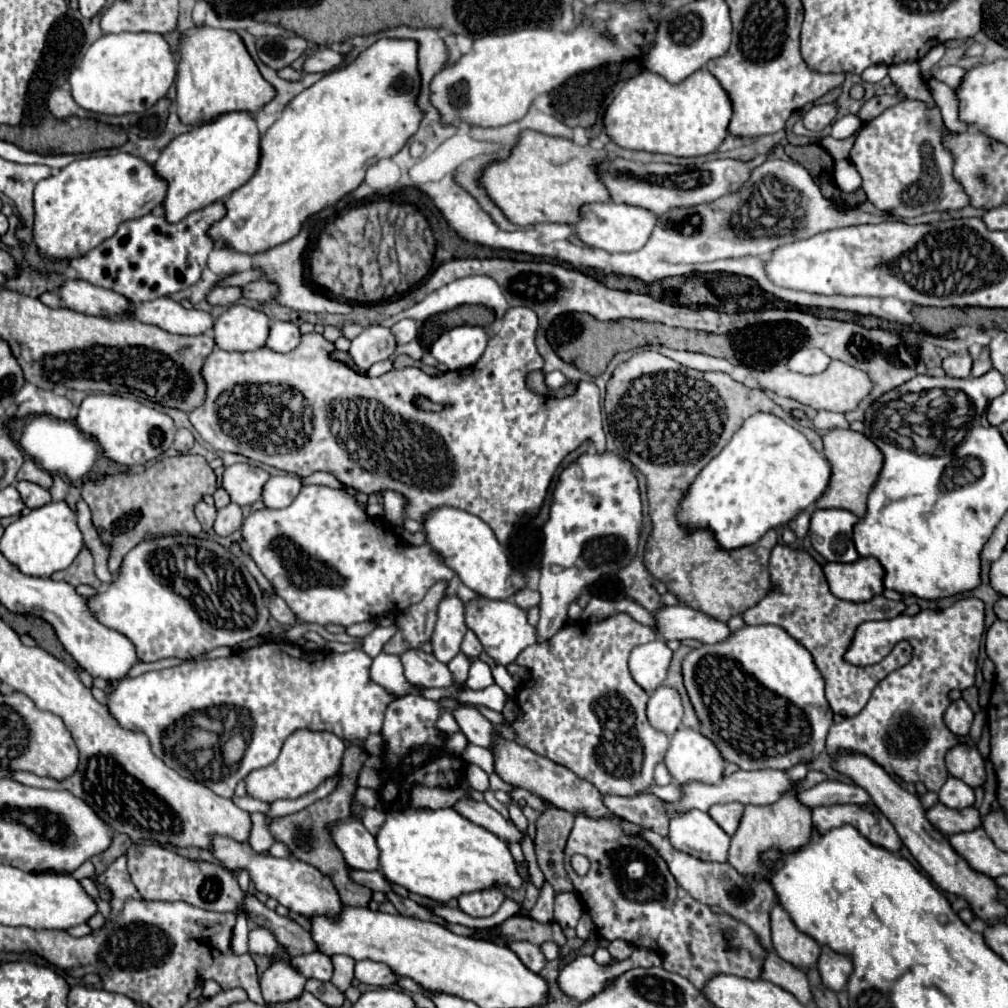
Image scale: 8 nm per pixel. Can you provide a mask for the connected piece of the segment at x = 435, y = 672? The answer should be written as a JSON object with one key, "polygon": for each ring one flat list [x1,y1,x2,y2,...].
{"polygon":[[409,649,401,655,405,675,409,683,419,683,423,687,451,687,453,673,445,663,427,655,423,649]]}

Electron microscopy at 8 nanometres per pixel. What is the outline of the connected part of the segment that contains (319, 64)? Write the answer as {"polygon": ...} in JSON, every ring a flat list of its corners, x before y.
{"polygon":[[323,49,323,51,317,51,305,59,303,73,327,73,327,71,335,69,341,61,343,61,341,53,335,53,331,49]]}

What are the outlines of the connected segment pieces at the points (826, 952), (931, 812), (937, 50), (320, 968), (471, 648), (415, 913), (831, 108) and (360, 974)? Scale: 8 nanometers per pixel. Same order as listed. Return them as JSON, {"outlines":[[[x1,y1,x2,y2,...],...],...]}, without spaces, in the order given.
{"outlines":[[[821,947,821,957,817,963,821,983,831,991,841,991,847,985,849,973,853,971,853,963,839,953,833,953,829,947]],[[943,803,933,805,931,809,925,811,925,817,943,835,953,835,961,831,971,831,977,825,981,825,981,815,975,807,965,807,965,809,949,809]],[[943,44,937,45,937,47,933,47,921,61,919,61,919,65,921,65,921,71,923,71,923,77,925,79,929,79,929,75,931,75,931,67,943,57,943,53,945,53,945,47]],[[307,953,307,955,297,955,291,957,291,967,297,969,305,979,319,979,319,981,329,981,333,975,333,965,329,965,329,957,323,953]],[[469,629,463,637,463,643,461,643,461,651,467,655,467,657,479,657,481,651,483,651,483,645,481,641,477,639,477,635]],[[393,891,391,893,385,893,385,897,389,899,389,903,393,903,393,907,405,915,405,917,417,917,417,919,423,919,423,921,435,921,435,923,443,923,443,919,439,919,437,915,433,915,431,911,427,911,423,905,407,899,407,897,399,897,395,895]],[[837,103,813,105,803,117,803,125,811,131,823,131,827,125,835,121,835,117,837,117]],[[357,961,355,979,373,987,389,987,389,985,395,985,397,975,387,965,381,965,375,961]]]}

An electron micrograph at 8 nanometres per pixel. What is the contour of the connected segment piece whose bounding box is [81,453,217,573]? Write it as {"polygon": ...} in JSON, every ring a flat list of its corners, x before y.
{"polygon":[[177,455,177,457,165,457,157,461,155,465,147,467,143,473,133,473,133,475,107,475,97,481,87,481,81,489,83,501,89,505,91,515,93,515,93,525,97,527,99,535,103,541,107,541,111,549,109,557,109,571,117,573,121,567,121,561,129,549,133,549,137,543,145,539,145,535,177,535,177,533,189,533,189,535,199,535,201,525,195,517,195,505,205,497,213,495,217,489,217,477,213,469,209,467,207,459,201,455]]}

